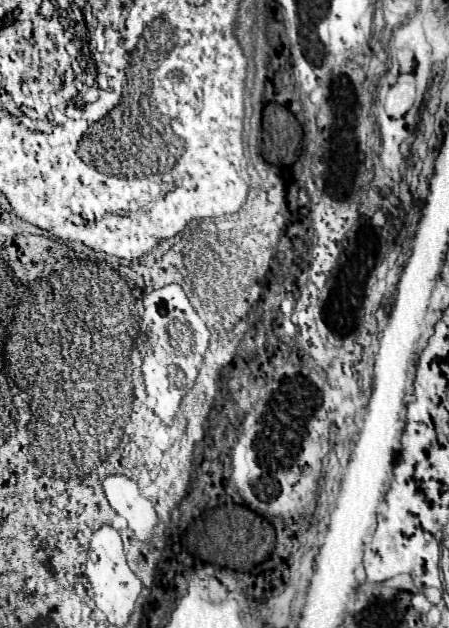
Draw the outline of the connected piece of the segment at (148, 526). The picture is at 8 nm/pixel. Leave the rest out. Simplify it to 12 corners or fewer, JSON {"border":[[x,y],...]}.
{"border":[[109,475],[109,505],[149,543],[159,523],[153,503],[125,475]]}

